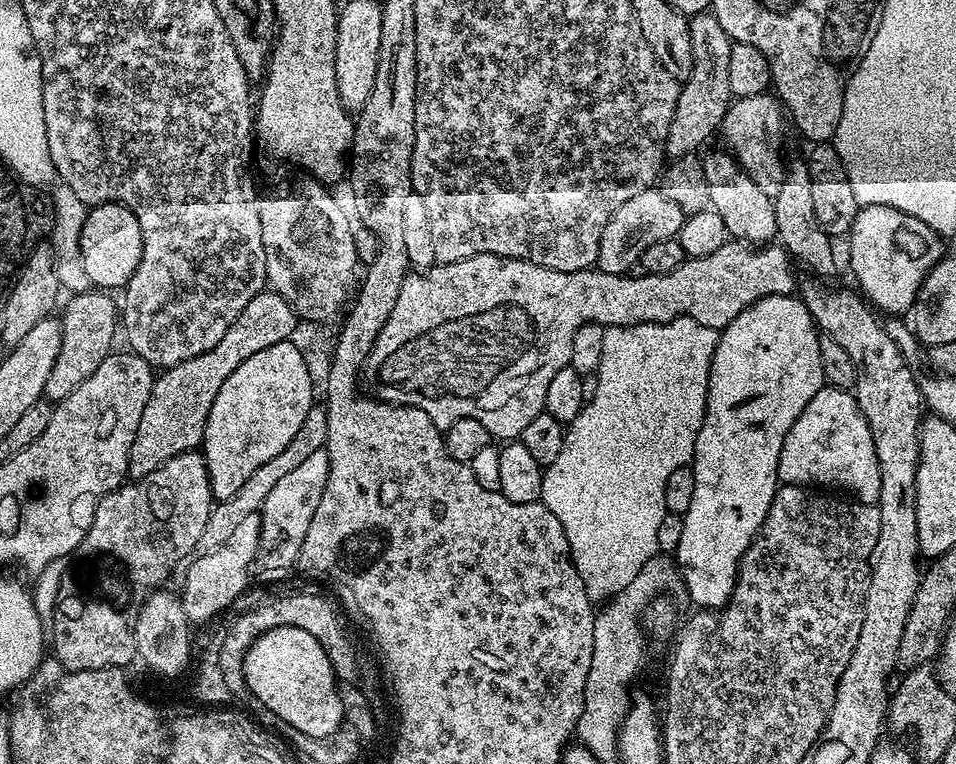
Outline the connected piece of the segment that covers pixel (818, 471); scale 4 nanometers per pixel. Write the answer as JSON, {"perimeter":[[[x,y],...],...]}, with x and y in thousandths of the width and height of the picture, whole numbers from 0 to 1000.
{"perimeter":[[[859,505],[856,516],[843,526],[843,537],[835,542],[831,558],[826,558],[822,568],[822,579],[818,579],[814,620],[817,635],[834,634],[837,639],[873,641],[901,660],[919,661],[923,626],[918,620],[914,573],[890,512]]]}

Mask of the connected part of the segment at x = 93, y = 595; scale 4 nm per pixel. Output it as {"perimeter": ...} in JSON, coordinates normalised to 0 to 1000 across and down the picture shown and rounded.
{"perimeter":[[[209,589],[200,592],[191,592],[182,599],[178,599],[178,605],[174,605],[165,615],[161,615],[157,620],[153,620],[141,631],[135,632],[133,636],[121,639],[115,647],[111,647],[103,657],[100,671],[98,673],[98,683],[94,688],[94,694],[90,699],[90,704],[86,704],[86,709],[79,716],[77,726],[74,729],[75,745],[71,749],[71,755],[63,764],[63,771],[59,775],[59,797],[54,801],[54,817],[52,812],[52,843],[59,847],[56,863],[66,872],[71,880],[81,880],[82,877],[103,877],[104,874],[123,874],[129,876],[130,869],[134,869],[137,864],[143,863],[142,857],[142,836],[140,835],[140,825],[144,814],[144,804],[146,795],[156,779],[168,768],[167,764],[180,749],[180,742],[187,733],[196,734],[198,729],[205,723],[207,715],[207,704],[211,704],[211,692],[215,688],[215,678],[220,678],[224,656],[222,643],[220,641],[220,626],[215,615],[215,605],[213,603],[213,593]]]}

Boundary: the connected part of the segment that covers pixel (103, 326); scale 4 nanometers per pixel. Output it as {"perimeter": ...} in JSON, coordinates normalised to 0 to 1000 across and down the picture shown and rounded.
{"perimeter":[[[93,380],[78,384],[75,394],[67,403],[67,414],[63,419],[65,450],[61,453],[61,469],[56,474],[56,484],[52,484],[52,495],[48,495],[46,518],[51,525],[68,524],[118,459],[117,450],[123,445],[123,398],[116,393],[114,384],[109,380]]]}

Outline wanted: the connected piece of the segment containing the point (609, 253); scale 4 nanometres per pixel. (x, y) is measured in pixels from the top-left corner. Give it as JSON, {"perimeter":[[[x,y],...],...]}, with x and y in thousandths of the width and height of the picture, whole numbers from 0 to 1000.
{"perimeter":[[[683,243],[672,249],[672,254],[663,254],[663,259],[659,259],[659,264],[651,264],[651,270],[642,275],[638,291],[634,291],[622,349],[634,359],[652,361],[660,357],[668,347],[672,332],[676,332],[676,327],[684,322],[684,317],[707,312],[717,287],[712,272],[701,264],[701,259],[697,259],[697,254],[692,254],[689,245]]]}

